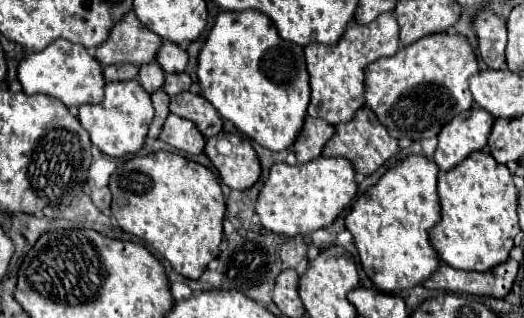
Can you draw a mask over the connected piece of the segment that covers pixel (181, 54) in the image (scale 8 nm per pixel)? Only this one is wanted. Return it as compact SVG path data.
M165 41L157 53L157 61L165 73L181 73L181 71L185 71L185 67L189 63L189 55L177 43Z

